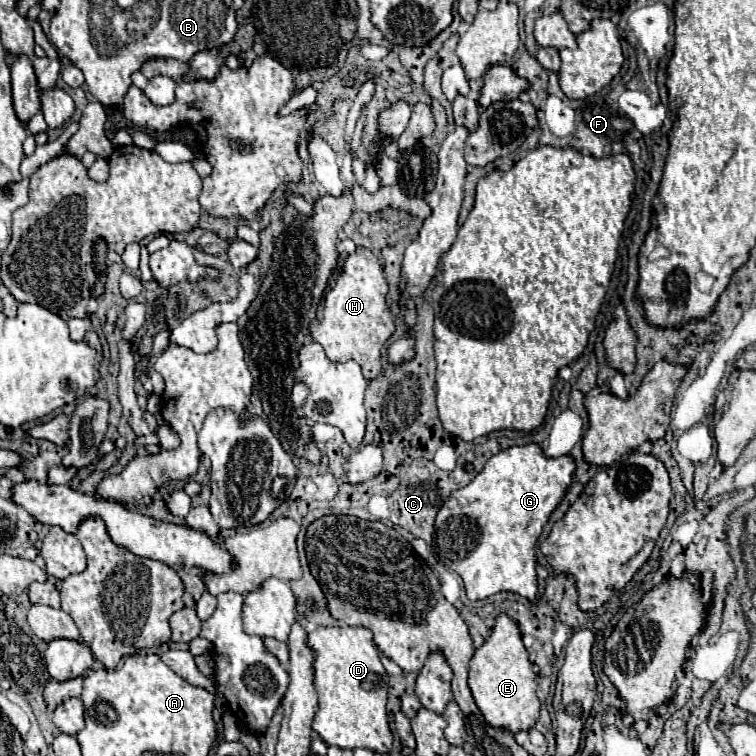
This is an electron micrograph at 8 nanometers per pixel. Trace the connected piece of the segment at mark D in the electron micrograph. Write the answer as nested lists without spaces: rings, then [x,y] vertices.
[[[352,626],[316,628],[308,634],[308,644],[316,652],[314,684],[320,698],[312,728],[328,746],[348,750],[368,748],[380,754],[392,748],[392,732],[386,714],[388,676],[380,662],[380,650],[372,638],[374,634],[368,628]]]

